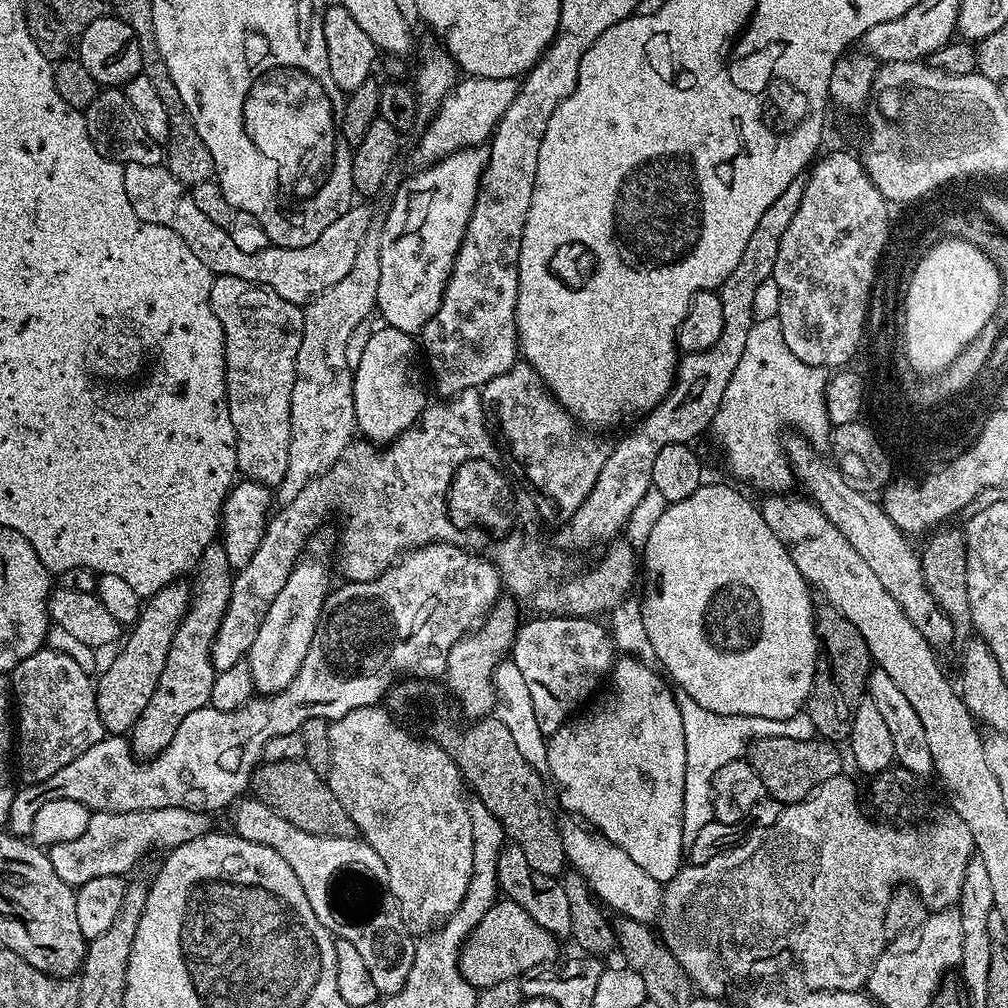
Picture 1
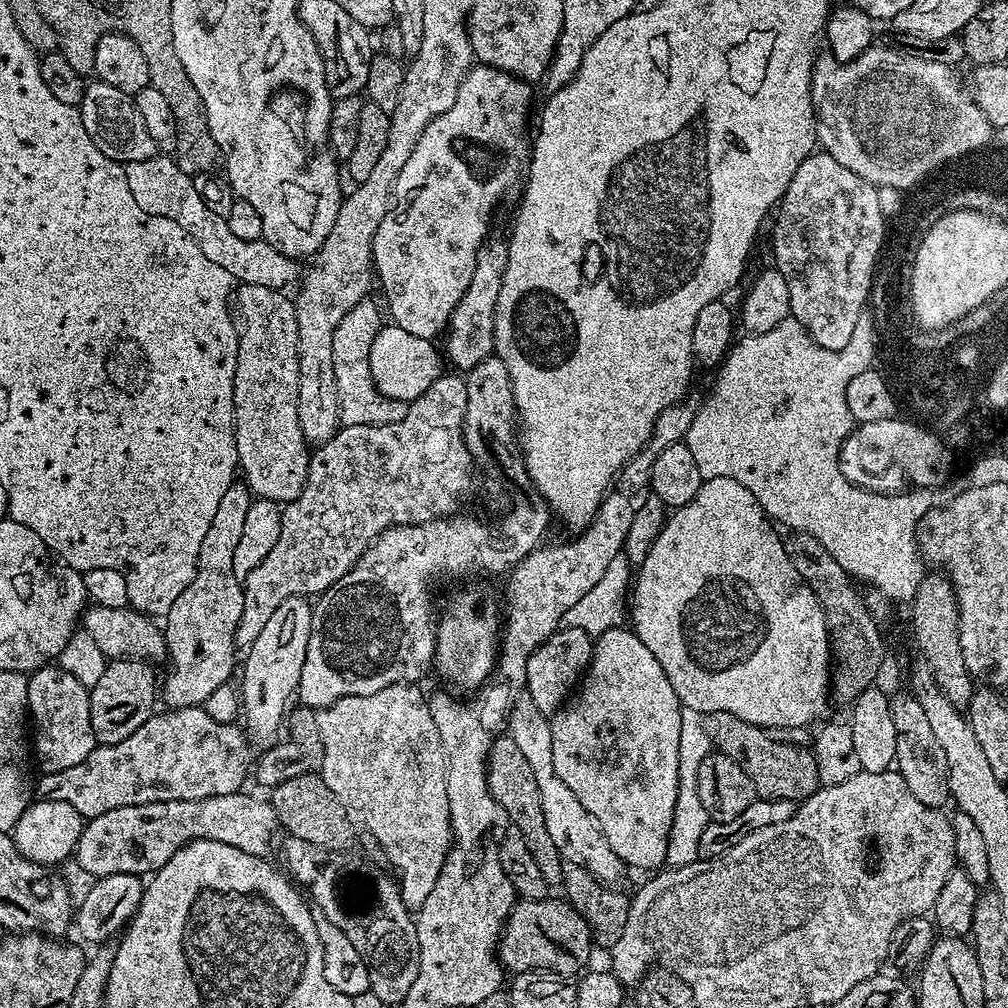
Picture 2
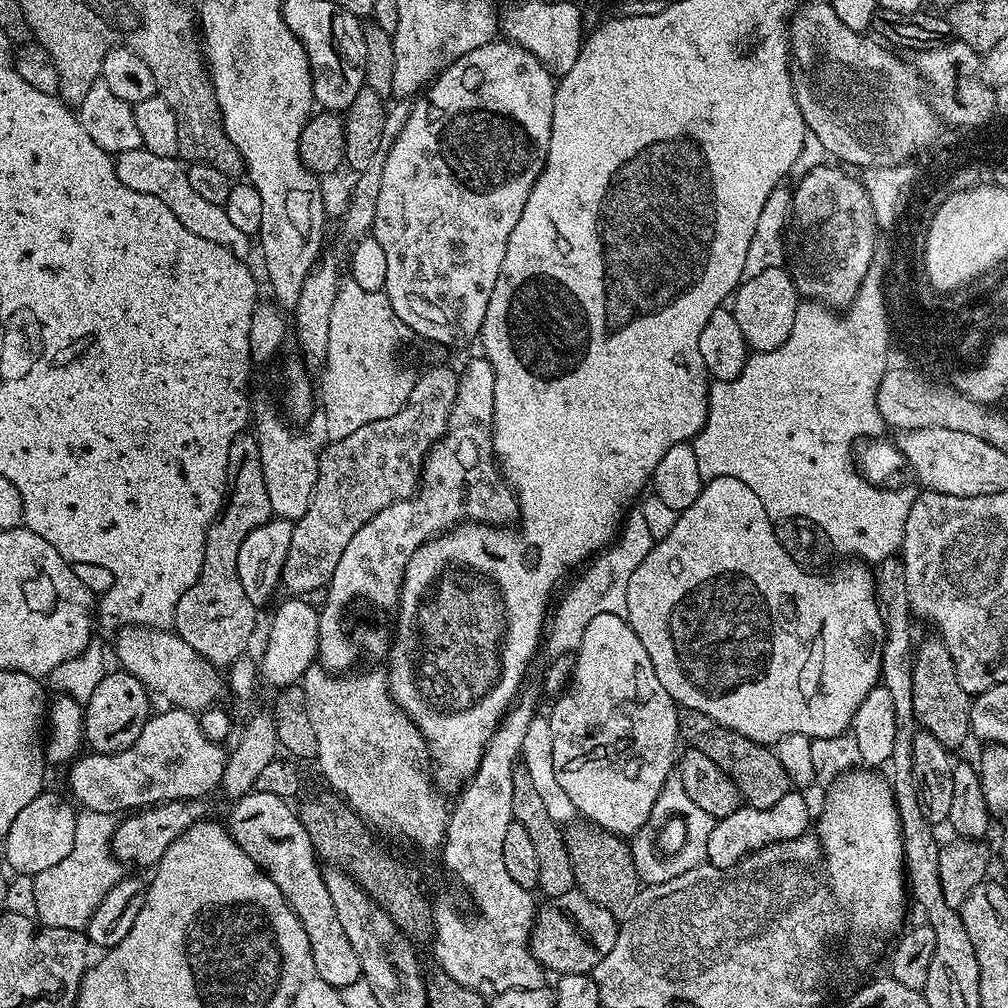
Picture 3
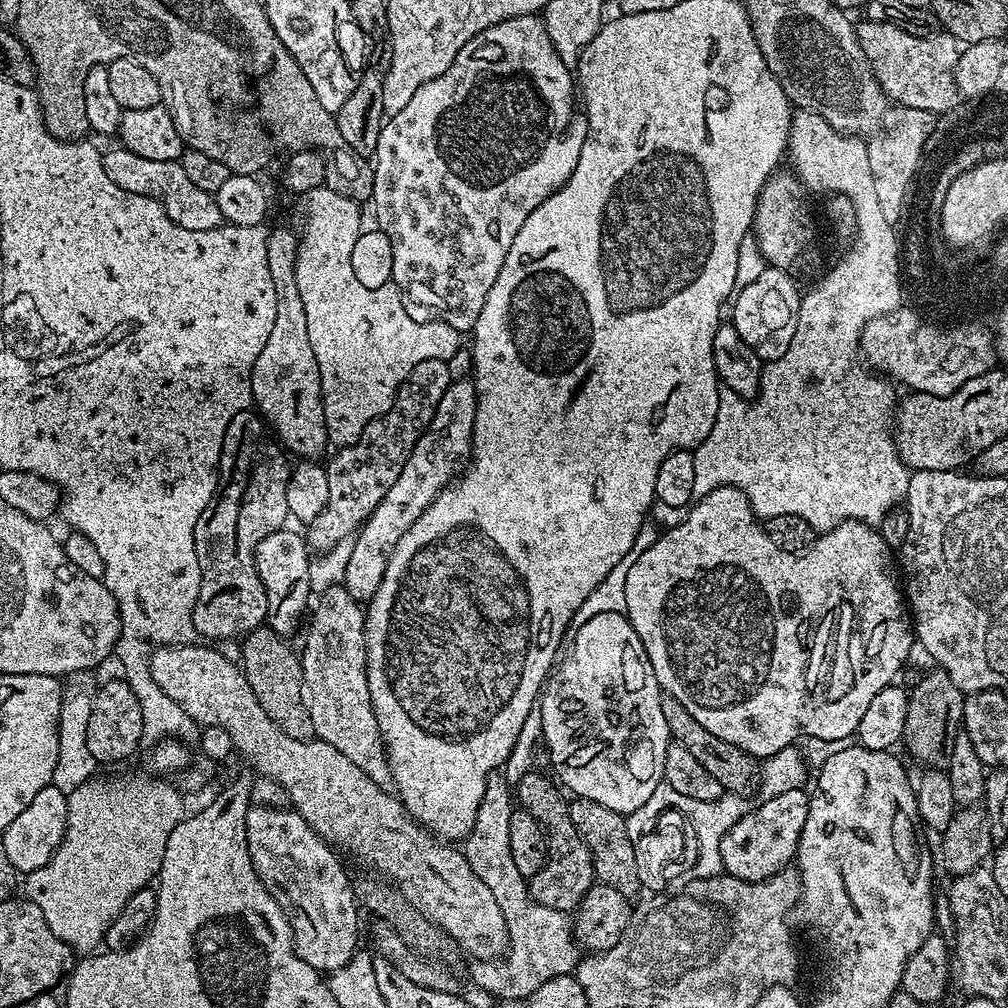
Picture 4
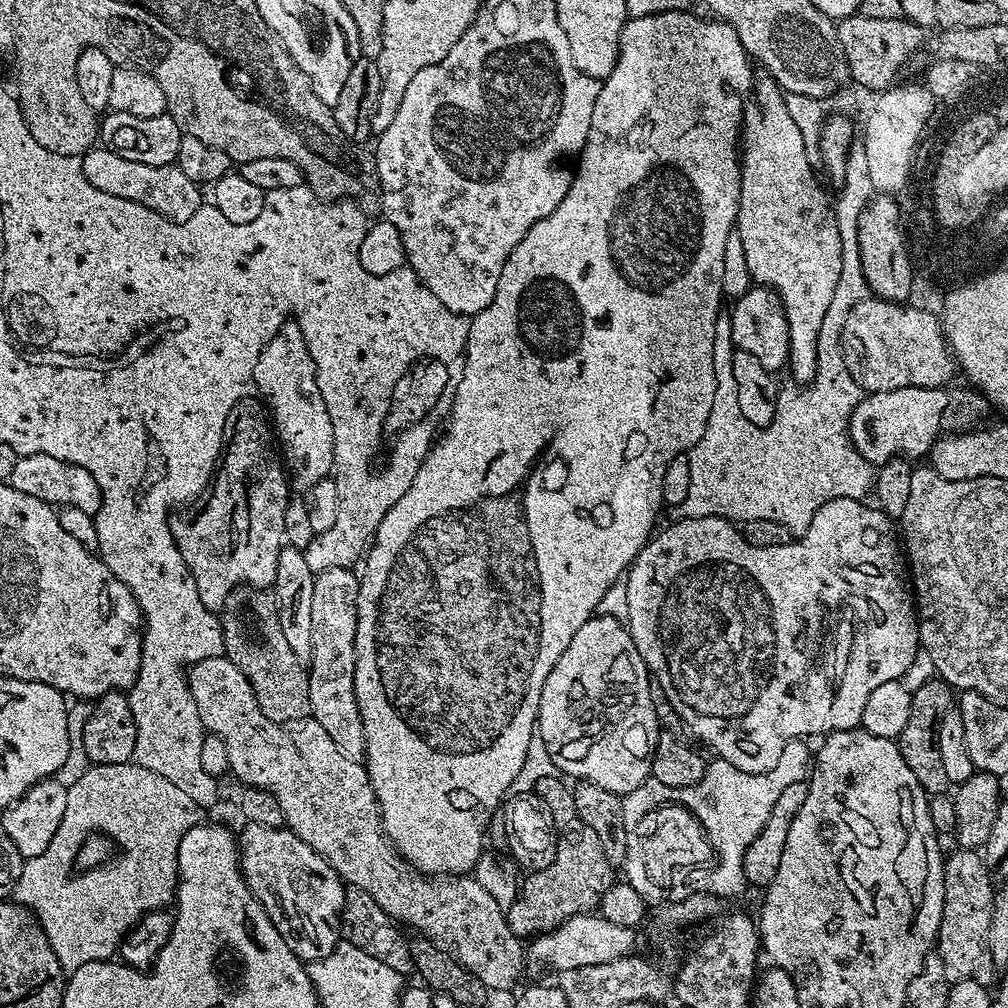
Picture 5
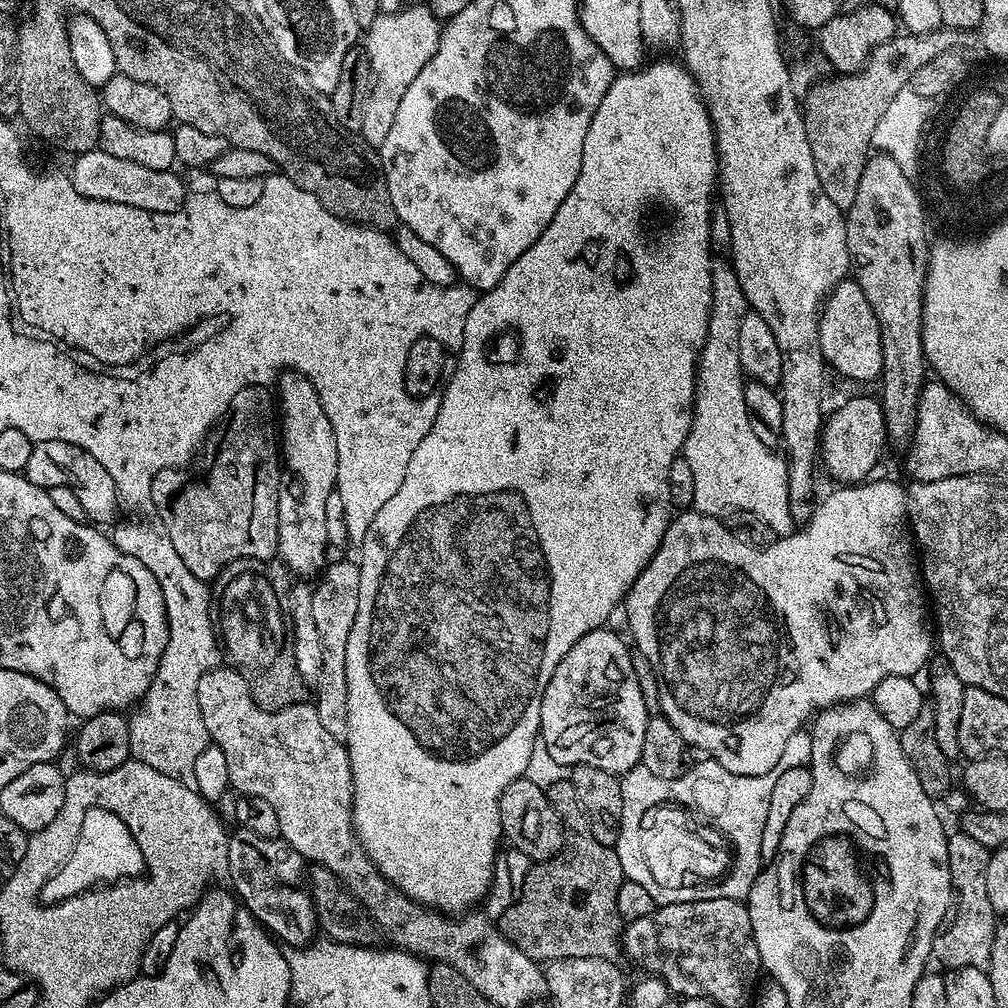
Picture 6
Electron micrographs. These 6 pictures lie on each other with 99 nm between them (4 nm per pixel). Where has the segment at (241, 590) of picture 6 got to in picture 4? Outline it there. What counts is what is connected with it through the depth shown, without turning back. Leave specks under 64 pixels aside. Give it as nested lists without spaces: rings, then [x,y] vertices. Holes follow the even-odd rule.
[[[267,626],[253,629],[243,637],[240,644],[239,663],[246,682],[250,682],[250,690],[254,690],[254,698],[258,698],[258,706],[266,710],[279,728],[290,738],[311,740],[314,733],[310,714],[304,705],[304,687],[302,686],[302,666],[299,655],[292,653],[291,643],[285,642],[279,634]]]

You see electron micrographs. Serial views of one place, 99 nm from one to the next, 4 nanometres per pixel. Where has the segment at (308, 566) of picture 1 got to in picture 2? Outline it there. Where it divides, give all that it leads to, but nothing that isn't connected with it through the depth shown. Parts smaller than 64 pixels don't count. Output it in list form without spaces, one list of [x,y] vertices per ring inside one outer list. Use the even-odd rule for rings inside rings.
[[[292,596],[286,602],[282,602],[282,606],[278,606],[278,610],[274,610],[274,614],[270,614],[269,620],[266,622],[266,626],[262,626],[262,634],[258,634],[258,638],[254,638],[254,642],[246,650],[245,658],[242,660],[242,668],[244,664],[244,677],[241,678],[240,684],[238,683],[238,691],[240,694],[240,707],[242,709],[242,727],[247,735],[249,745],[253,749],[265,750],[275,746],[276,743],[281,739],[282,729],[286,724],[286,713],[289,711],[290,703],[288,699],[297,695],[300,679],[302,678],[302,665],[306,663],[306,646],[310,642],[310,622],[312,621],[312,604],[307,599]]]

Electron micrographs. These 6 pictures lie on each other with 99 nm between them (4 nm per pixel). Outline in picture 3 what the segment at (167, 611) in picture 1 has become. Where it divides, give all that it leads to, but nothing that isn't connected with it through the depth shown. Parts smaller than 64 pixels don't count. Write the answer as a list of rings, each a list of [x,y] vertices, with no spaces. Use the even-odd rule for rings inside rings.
[[[123,670],[109,671],[98,682],[93,694],[83,705],[84,738],[92,752],[121,752],[126,750],[142,734],[142,726],[146,726],[150,709],[148,699],[150,693],[134,674]]]

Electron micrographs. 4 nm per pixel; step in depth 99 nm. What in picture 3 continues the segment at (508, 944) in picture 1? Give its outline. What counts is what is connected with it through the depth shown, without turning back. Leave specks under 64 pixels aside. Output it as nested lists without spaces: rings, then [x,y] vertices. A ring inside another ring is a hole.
[[[578,890],[567,892],[544,903],[548,904],[541,903],[539,905],[536,920],[532,923],[532,939],[530,941],[532,957],[549,973],[591,973],[592,968],[598,966],[598,962],[602,962],[602,958],[606,958],[606,954],[610,954],[610,949],[614,946],[618,927],[617,917],[611,916],[598,902],[594,902]]]

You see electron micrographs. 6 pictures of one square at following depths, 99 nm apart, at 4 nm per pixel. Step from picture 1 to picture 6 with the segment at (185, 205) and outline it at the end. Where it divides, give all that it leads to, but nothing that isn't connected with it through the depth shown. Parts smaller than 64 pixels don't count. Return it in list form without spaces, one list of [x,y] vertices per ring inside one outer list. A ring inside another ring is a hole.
[[[99,150],[82,152],[70,169],[72,185],[78,194],[94,198],[98,202],[118,202],[151,212],[173,212],[184,205],[184,184],[172,170],[150,170],[150,166],[138,166],[138,162],[126,162],[126,158],[114,158]]]

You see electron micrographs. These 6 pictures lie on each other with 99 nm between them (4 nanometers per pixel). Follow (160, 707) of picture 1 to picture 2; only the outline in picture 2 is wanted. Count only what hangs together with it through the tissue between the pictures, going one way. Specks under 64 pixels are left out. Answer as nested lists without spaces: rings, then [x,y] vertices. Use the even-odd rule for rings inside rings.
[[[234,482],[222,494],[222,502],[218,505],[218,514],[214,514],[214,522],[210,530],[206,530],[206,539],[202,542],[202,550],[198,554],[198,566],[190,586],[182,590],[178,598],[174,598],[174,606],[170,606],[168,615],[163,617],[162,631],[167,663],[172,663],[168,673],[162,676],[162,700],[168,703],[169,709],[195,708],[202,706],[218,686],[229,683],[233,678],[232,667],[237,667],[238,649],[236,646],[236,630],[238,618],[242,618],[244,605],[244,589],[242,581],[234,574],[234,550],[238,547],[242,536],[242,522],[246,522],[246,510],[252,505],[253,497],[243,483]]]

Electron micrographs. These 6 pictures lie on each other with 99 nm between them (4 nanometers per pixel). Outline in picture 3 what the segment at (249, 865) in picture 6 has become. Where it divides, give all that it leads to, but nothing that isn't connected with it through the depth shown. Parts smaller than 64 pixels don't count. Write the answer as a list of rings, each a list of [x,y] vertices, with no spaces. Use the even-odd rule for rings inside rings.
[[[255,790],[247,792],[245,796],[235,797],[231,804],[232,809],[226,819],[228,831],[232,833],[234,842],[238,842],[238,846],[250,854],[256,867],[272,879],[278,890],[282,890],[286,902],[310,938],[310,950],[314,954],[314,966],[318,966],[318,974],[322,974],[330,986],[339,989],[361,979],[360,959],[358,954],[354,954],[354,946],[350,946],[350,938],[346,938],[346,930],[342,930],[336,903],[326,888],[321,861],[310,834],[306,834],[306,826],[302,826],[297,809],[278,794]]]

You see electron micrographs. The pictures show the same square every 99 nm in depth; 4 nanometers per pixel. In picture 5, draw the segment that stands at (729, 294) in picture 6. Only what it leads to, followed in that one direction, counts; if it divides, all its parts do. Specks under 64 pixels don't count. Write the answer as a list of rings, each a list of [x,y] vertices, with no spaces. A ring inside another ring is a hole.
[[[844,228],[842,274],[838,278],[838,290],[834,290],[834,302],[830,302],[830,310],[826,310],[826,318],[818,338],[816,376],[811,384],[796,390],[800,392],[789,398],[788,432],[756,428],[754,422],[746,422],[742,409],[738,406],[738,390],[734,386],[732,318],[728,314],[718,317],[714,334],[714,407],[710,410],[710,422],[706,422],[706,434],[702,434],[702,438],[698,438],[695,446],[686,453],[690,458],[690,494],[686,502],[678,505],[679,519],[722,516],[733,522],[765,520],[778,522],[793,534],[803,534],[812,525],[814,514],[818,514],[818,510],[826,502],[837,498],[864,500],[867,492],[869,495],[873,491],[874,465],[858,452],[848,432],[852,411],[862,399],[862,391],[847,369],[847,358],[841,344],[848,311],[869,296],[859,240],[852,240],[852,228]]]

